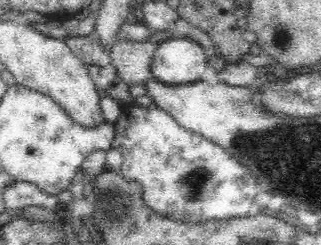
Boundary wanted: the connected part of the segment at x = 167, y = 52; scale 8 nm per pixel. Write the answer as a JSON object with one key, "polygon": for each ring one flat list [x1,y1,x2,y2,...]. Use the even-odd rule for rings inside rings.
{"polygon":[[189,37,161,40,152,55,152,77,179,85,202,79,208,58,201,44]]}

